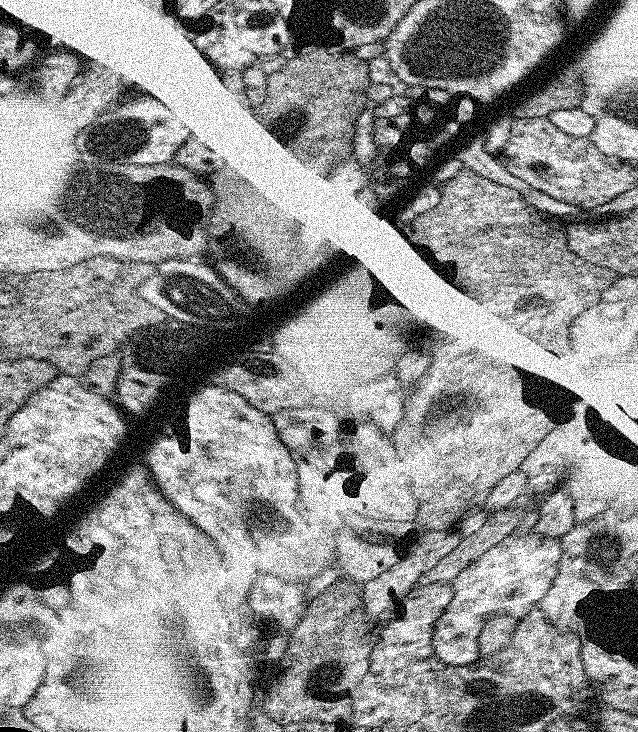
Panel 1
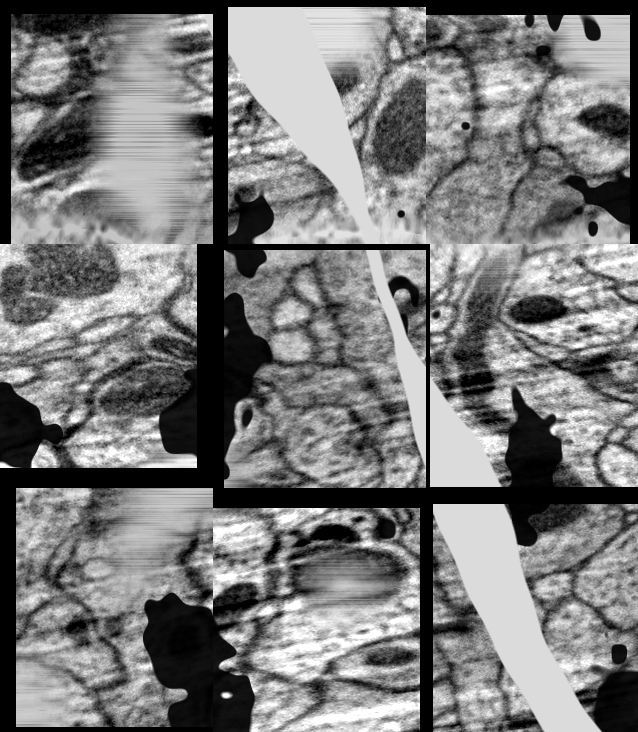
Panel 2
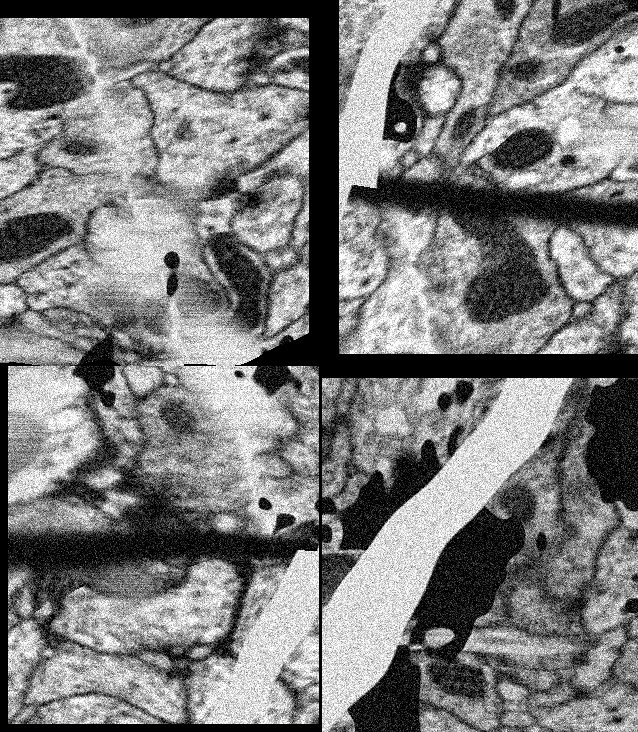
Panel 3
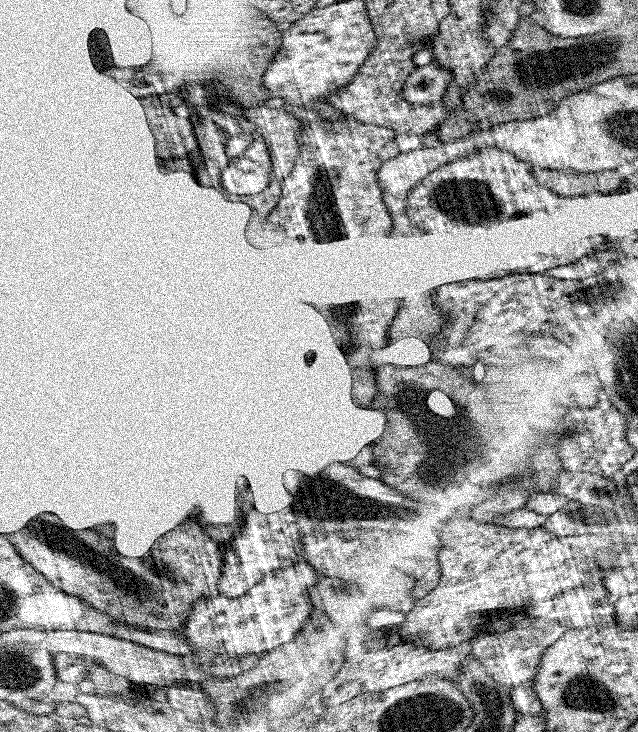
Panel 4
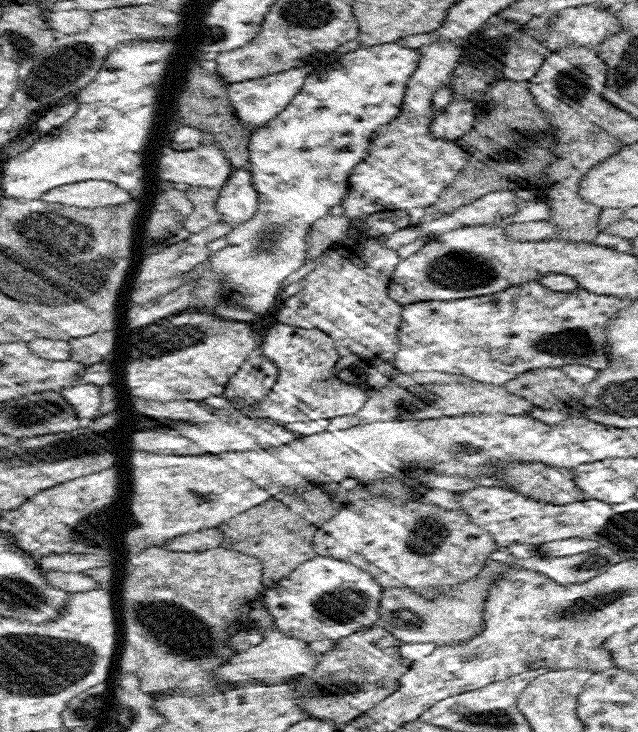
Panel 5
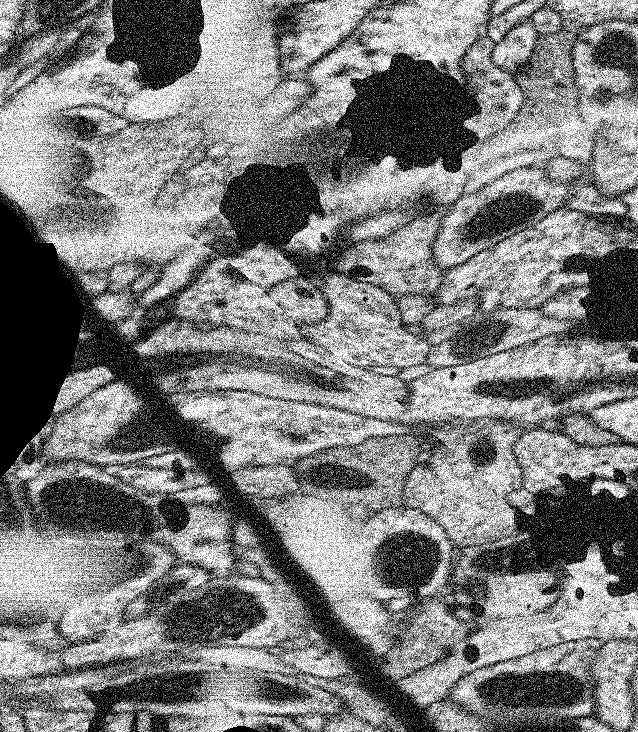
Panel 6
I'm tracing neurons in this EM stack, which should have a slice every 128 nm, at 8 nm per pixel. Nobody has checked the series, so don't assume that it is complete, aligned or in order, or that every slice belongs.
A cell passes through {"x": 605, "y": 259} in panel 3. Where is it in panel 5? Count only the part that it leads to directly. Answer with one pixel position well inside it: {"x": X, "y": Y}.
{"x": 551, "y": 388}

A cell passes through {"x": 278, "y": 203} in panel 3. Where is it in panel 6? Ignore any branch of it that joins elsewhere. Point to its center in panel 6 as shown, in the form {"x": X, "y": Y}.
{"x": 617, "y": 660}

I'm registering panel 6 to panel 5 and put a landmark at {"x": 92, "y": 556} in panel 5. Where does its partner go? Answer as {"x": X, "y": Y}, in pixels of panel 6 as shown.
{"x": 158, "y": 459}

